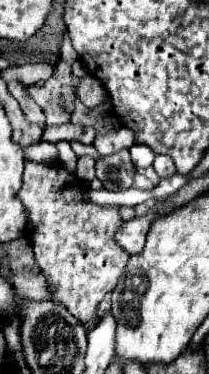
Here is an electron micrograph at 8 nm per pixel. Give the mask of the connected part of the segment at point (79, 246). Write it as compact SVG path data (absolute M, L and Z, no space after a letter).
M26 163L20 199L30 215L28 237L34 247L36 263L52 285L52 301L60 301L84 323L86 331L90 331L96 323L98 303L116 287L130 255L120 251L112 239L122 221L118 215L120 209L98 207L84 201L84 195L82 183L66 171L62 175L58 165Z

